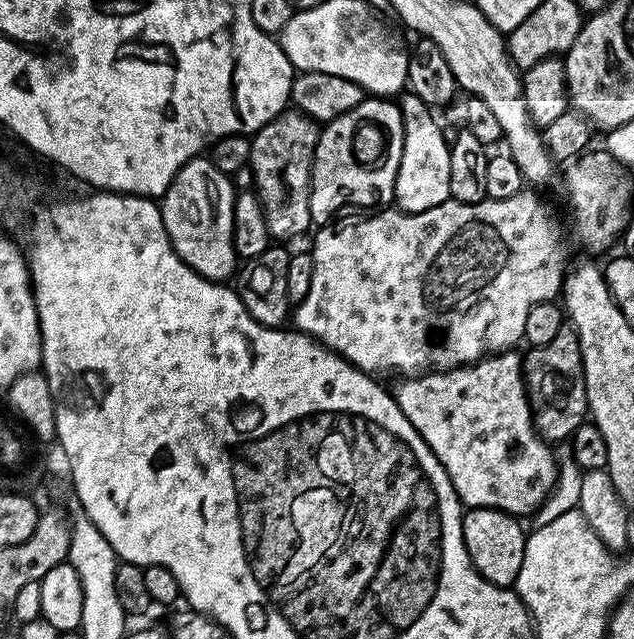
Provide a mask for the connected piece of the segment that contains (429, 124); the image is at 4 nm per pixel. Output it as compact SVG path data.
M412 93L400 96L399 106L403 117L403 157L399 161L399 173L395 179L393 197L396 206L407 214L423 213L448 201L451 189L450 140L445 139L431 108Z

